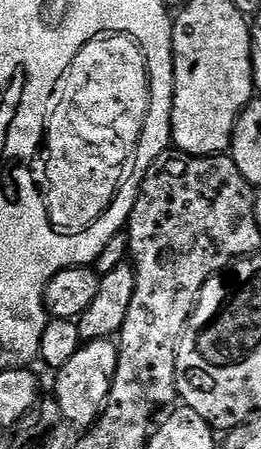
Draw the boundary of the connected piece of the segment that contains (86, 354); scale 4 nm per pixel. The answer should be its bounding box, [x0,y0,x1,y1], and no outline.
[53,339,118,430]

